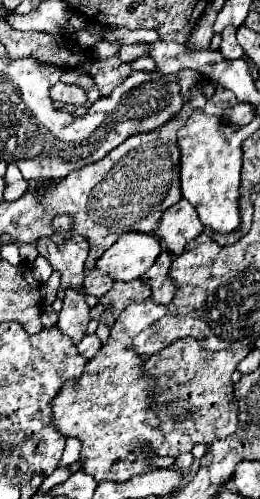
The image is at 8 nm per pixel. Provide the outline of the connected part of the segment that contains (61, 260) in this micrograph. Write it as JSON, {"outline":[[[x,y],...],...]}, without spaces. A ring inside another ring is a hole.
{"outline":[[[76,235],[62,243],[54,243],[50,237],[40,237],[36,245],[38,253],[60,273],[60,287],[80,291],[84,281],[84,259],[88,257],[88,243]]]}

